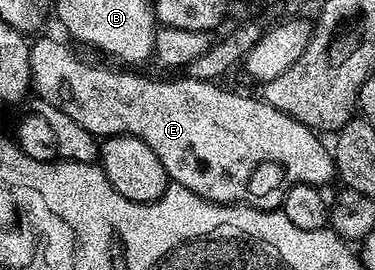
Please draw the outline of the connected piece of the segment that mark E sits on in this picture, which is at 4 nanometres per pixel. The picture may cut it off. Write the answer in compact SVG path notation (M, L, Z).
M37 37L30 46L30 72L32 73L31 89L37 94L40 102L48 102L54 108L58 108L62 112L66 112L66 116L70 116L70 120L82 124L82 128L89 130L91 134L97 136L115 136L117 134L129 134L138 140L142 140L142 144L150 144L150 152L154 152L154 156L158 156L158 160L162 160L162 168L166 168L169 179L175 185L182 188L190 188L190 192L194 192L198 196L202 196L211 202L218 202L221 206L234 206L243 204L253 206L259 210L280 210L284 202L284 197L290 192L294 185L312 185L319 188L326 187L331 178L337 177L336 159L333 151L328 150L319 142L317 131L312 130L306 124L302 124L298 120L294 120L286 112L278 112L263 97L256 96L251 98L248 94L231 94L228 90L223 90L220 84L212 80L201 80L199 78L190 78L181 76L181 78L164 78L159 82L156 78L142 78L138 74L127 74L127 69L116 68L120 70L107 70L104 66L91 66L88 62L76 58L76 54L64 42L59 42L56 38L40 38Z

